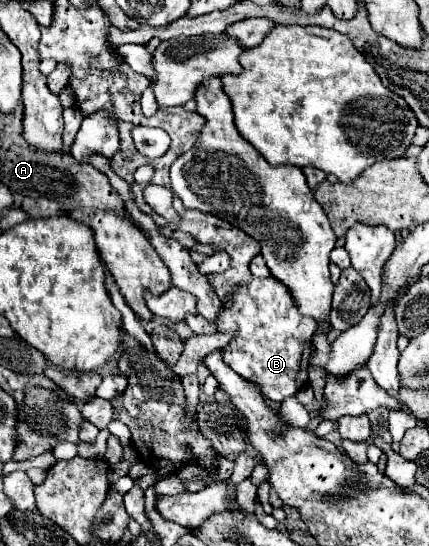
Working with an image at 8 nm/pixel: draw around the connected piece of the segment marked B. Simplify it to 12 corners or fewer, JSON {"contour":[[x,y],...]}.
{"contour":[[273,276],[237,286],[223,360],[271,402],[295,396],[317,330]]}

